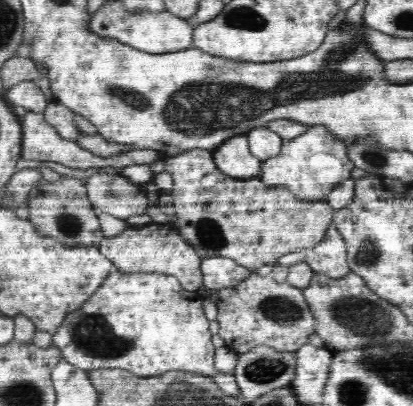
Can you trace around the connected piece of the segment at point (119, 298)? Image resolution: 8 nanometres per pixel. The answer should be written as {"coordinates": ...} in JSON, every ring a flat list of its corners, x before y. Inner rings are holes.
{"coordinates":[[114,268,85,304,67,314,54,332,52,344,60,349,62,358,83,370,125,369,138,377,152,377,173,370,184,370,205,376,214,371,215,345,209,331,209,320,203,311,204,297,197,291,186,291,170,274,131,274]]}

